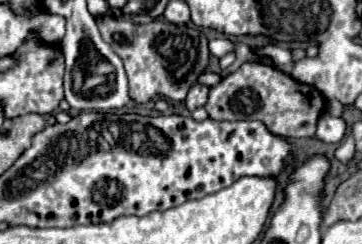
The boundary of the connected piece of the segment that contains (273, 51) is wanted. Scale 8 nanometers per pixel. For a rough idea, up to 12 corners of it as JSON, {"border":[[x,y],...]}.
{"border":[[275,44],[257,48],[259,56],[273,58],[279,70],[291,74],[289,50]]}

